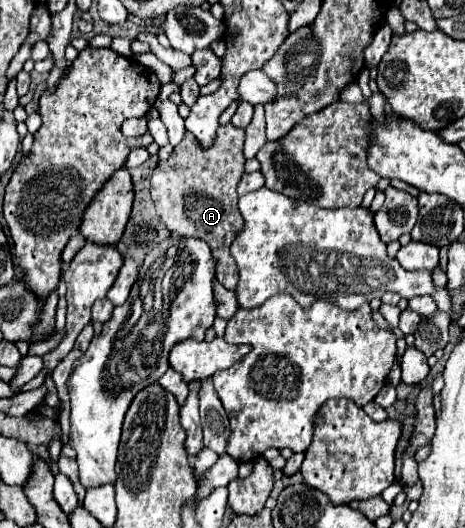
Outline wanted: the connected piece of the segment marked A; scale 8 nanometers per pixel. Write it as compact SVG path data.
M226 123L218 127L210 149L202 149L202 145L196 143L196 137L186 131L182 143L174 147L172 157L160 161L150 179L152 201L158 217L172 233L202 239L210 245L216 261L216 279L226 289L236 289L238 283L238 265L234 265L234 257L230 257L230 245L242 231L236 185L244 175L244 163L244 131L232 123Z

